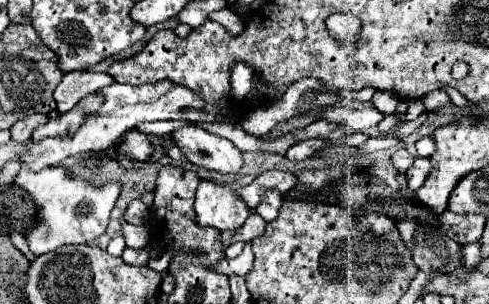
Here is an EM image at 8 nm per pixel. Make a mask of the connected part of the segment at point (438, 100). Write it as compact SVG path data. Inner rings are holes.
M435 90L435 92L429 92L429 96L423 100L423 104L425 104L425 108L431 112L431 110L439 110L439 108L443 108L445 104L449 104L451 102L451 98L449 98L449 94L445 92L445 90Z

